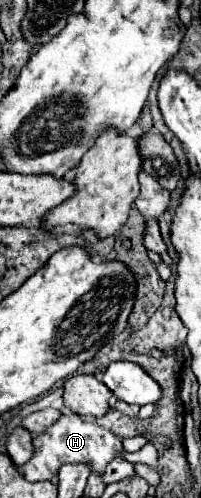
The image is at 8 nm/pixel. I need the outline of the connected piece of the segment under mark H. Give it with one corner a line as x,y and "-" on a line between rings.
62,415
56,423
52,423
52,427
48,427
48,431
42,431
40,435
34,437
34,455
28,463
24,463
22,467
18,467
18,471
28,479
28,481
50,481
54,475
58,475
60,465
66,463
86,463
92,467
94,473
104,473
106,465
110,463
110,459
114,459
116,455
122,455
122,459
128,459
130,463
138,463
136,453
128,453
122,449
122,439
118,439
116,435
110,435
108,429
96,425
94,421
82,421
78,415

